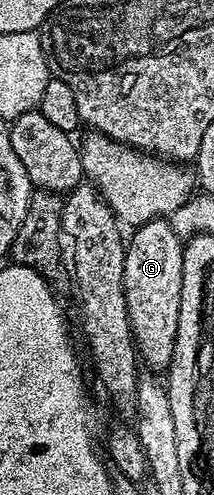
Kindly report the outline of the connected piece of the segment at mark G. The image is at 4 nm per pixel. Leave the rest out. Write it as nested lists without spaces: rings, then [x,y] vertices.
[[[170,219],[150,220],[138,225],[125,244],[123,254],[123,293],[127,299],[127,317],[131,319],[131,335],[135,338],[142,363],[148,369],[166,370],[171,367],[173,346],[177,342],[177,318],[181,310],[184,241],[176,234]]]

